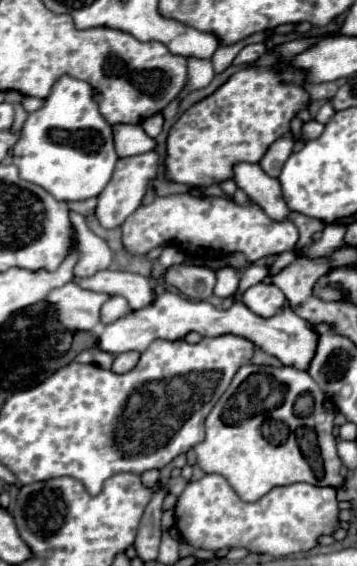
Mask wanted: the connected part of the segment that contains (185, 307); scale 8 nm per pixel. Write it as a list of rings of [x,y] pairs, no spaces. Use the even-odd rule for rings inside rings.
[[[165,291],[159,295],[157,303],[151,307],[143,307],[139,311],[129,313],[125,319],[119,319],[115,323],[109,323],[101,329],[97,349],[111,353],[111,355],[121,355],[127,351],[145,351],[151,341],[155,339],[165,339],[165,341],[179,341],[187,333],[197,331],[201,337],[219,337],[219,335],[237,335],[245,337],[251,343],[255,343],[259,349],[265,353],[277,357],[283,365],[291,365],[295,369],[307,369],[309,361],[315,355],[317,347],[317,335],[311,331],[309,323],[303,321],[301,317],[295,317],[295,313],[285,305],[275,317],[263,319],[247,309],[243,303],[233,303],[231,309],[219,309],[213,307],[211,303],[193,303],[191,299],[183,297],[181,293]]]

